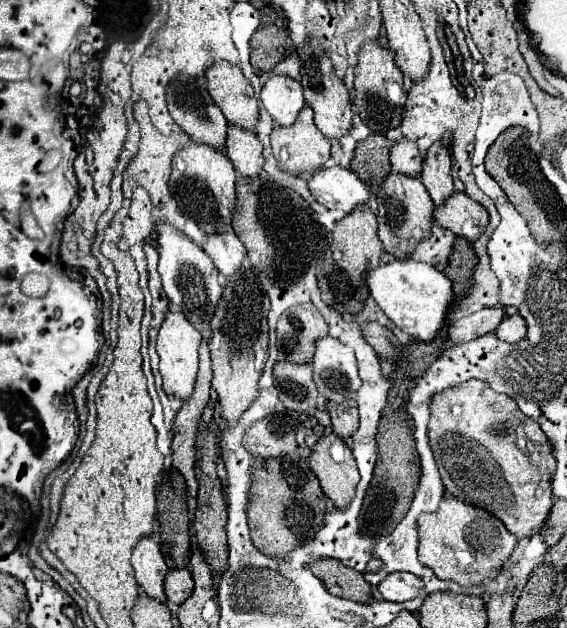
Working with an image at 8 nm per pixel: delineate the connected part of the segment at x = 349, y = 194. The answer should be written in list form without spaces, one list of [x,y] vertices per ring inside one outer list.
[[[338,165],[314,171],[308,179],[308,189],[320,205],[344,213],[350,213],[356,205],[366,205],[372,199],[368,187],[358,179],[358,175]]]

